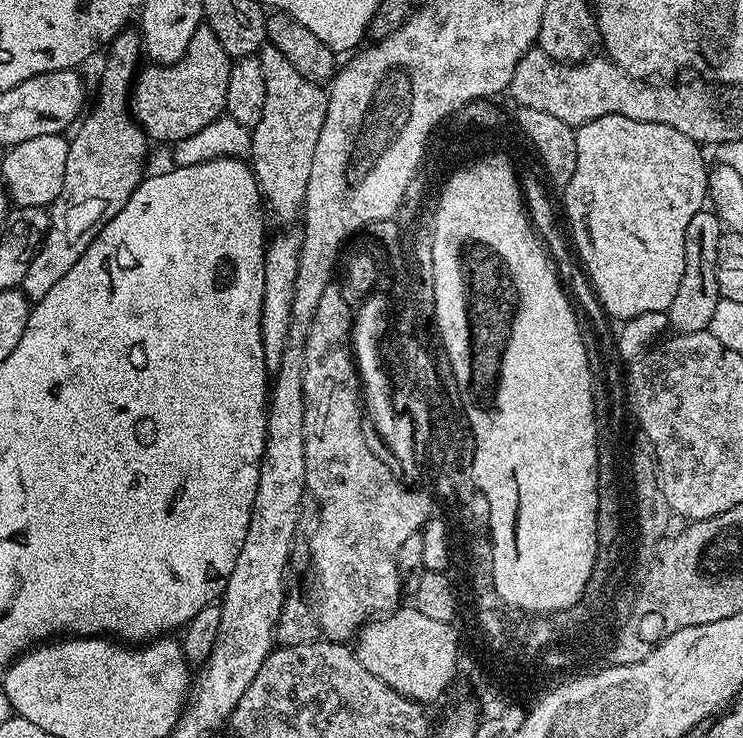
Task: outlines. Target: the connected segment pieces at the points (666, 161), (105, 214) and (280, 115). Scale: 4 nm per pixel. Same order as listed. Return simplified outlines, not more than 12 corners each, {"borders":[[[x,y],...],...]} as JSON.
{"borders":[[[658,122],[576,128],[567,227],[617,322],[667,312],[701,145]],[[139,31],[107,45],[22,291],[46,298],[145,179]],[[282,50],[258,53],[266,106],[250,167],[280,220],[301,215],[328,109]]]}

